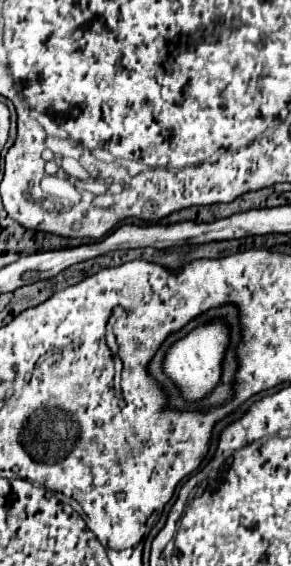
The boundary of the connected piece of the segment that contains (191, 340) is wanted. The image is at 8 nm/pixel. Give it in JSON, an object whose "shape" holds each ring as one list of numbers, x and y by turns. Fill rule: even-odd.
{"shape":[[212,321,208,325,202,325,170,347,164,359,164,371,180,387,186,399,198,401,206,397,220,381,220,373,222,373,220,363,222,363,226,345,228,345,228,325,224,321]]}

